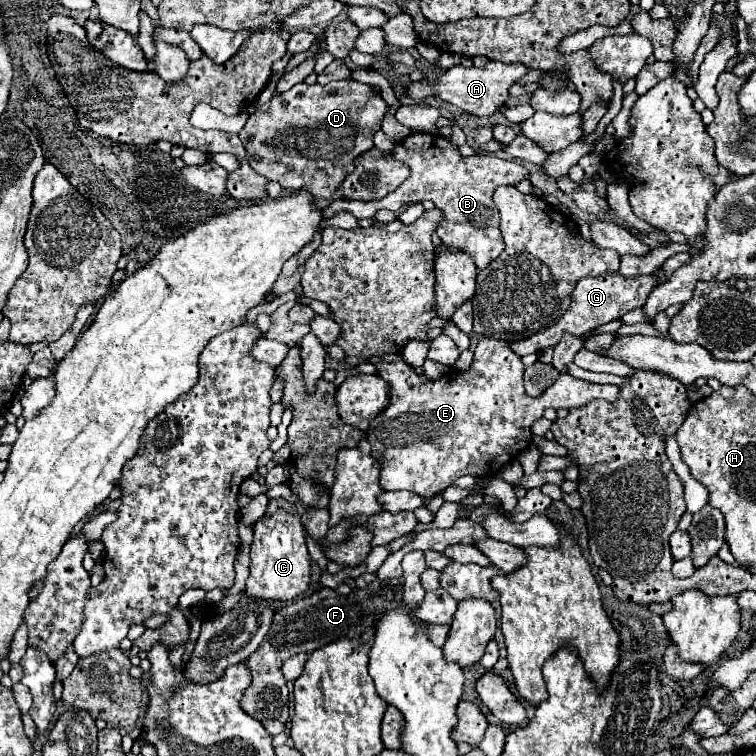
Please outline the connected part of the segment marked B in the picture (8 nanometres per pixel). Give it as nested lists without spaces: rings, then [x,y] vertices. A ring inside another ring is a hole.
[[[411,133],[403,141],[399,141],[393,149],[393,157],[401,163],[405,163],[411,171],[411,175],[397,187],[393,193],[379,201],[361,203],[361,201],[347,201],[337,199],[331,201],[321,213],[325,219],[337,215],[339,211],[349,211],[357,219],[369,219],[379,209],[391,209],[399,211],[405,203],[419,203],[419,201],[433,201],[435,207],[443,211],[443,219],[437,227],[437,235],[447,247],[453,247],[461,253],[467,253],[477,269],[487,267],[497,255],[503,251],[505,243],[501,243],[501,231],[499,231],[499,215],[497,207],[493,203],[493,191],[501,185],[517,185],[523,179],[529,179],[529,169],[517,161],[501,159],[489,153],[477,153],[473,157],[463,157],[459,153],[459,147],[441,135],[431,133]]]

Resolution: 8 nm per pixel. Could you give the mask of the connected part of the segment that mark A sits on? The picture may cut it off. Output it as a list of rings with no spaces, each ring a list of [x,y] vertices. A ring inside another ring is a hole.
[[[489,61],[485,67],[477,69],[477,67],[469,67],[465,69],[463,65],[457,65],[457,67],[451,67],[447,69],[439,79],[437,83],[431,83],[427,79],[423,81],[417,81],[417,83],[411,83],[409,85],[409,95],[415,99],[415,101],[421,101],[423,97],[427,95],[439,95],[441,99],[457,105],[459,109],[471,113],[471,115],[479,115],[479,117],[487,117],[487,115],[493,115],[497,113],[505,103],[507,99],[511,97],[509,89],[519,83],[521,77],[525,77],[529,71],[533,71],[531,67],[523,65],[523,63],[501,63],[501,61]]]

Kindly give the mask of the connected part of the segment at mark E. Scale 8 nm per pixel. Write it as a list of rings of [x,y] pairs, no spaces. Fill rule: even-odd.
[[[487,337],[481,339],[475,347],[475,357],[469,371],[449,371],[435,381],[415,373],[415,369],[405,361],[387,363],[379,357],[371,357],[371,363],[377,365],[379,377],[383,377],[389,383],[389,407],[381,415],[377,415],[377,419],[373,419],[373,423],[367,429],[367,439],[373,447],[373,457],[381,461],[379,483],[385,491],[407,489],[425,499],[453,485],[463,475],[495,477],[501,471],[501,467],[517,459],[517,455],[531,445],[531,425],[543,417],[543,411],[547,407],[575,409],[595,399],[615,403],[615,399],[621,393],[619,385],[593,385],[565,373],[539,397],[529,397],[523,389],[521,357],[515,355],[505,341]]]

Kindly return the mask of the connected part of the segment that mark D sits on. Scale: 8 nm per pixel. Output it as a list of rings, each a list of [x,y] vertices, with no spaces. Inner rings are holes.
[[[355,79],[331,81],[327,85],[297,83],[285,93],[275,91],[269,103],[257,107],[257,111],[249,115],[245,127],[239,131],[239,139],[249,151],[249,161],[257,173],[277,181],[285,191],[307,189],[315,199],[329,199],[339,183],[353,173],[355,157],[373,147],[373,135],[381,129],[387,109],[389,107],[381,93]]]

